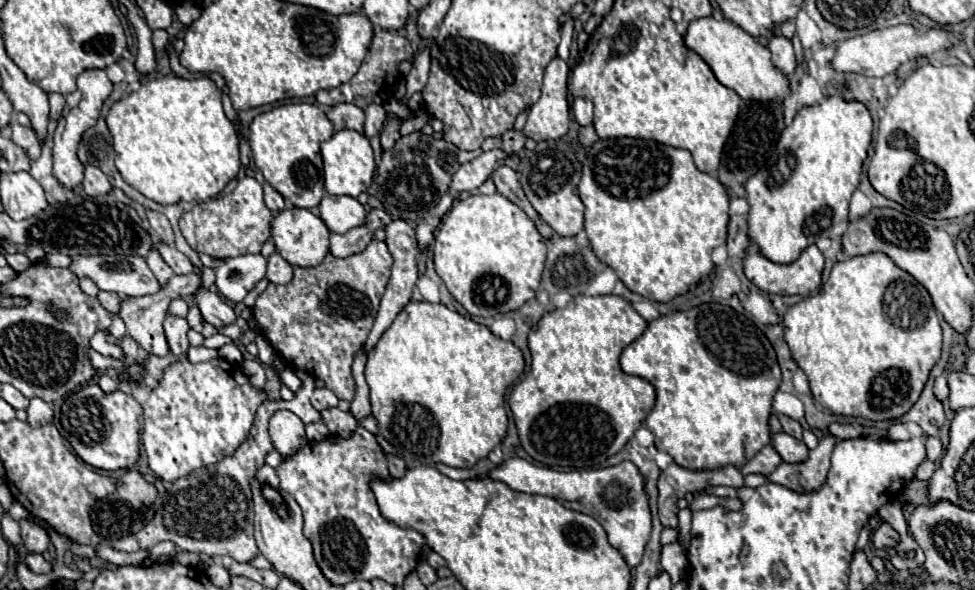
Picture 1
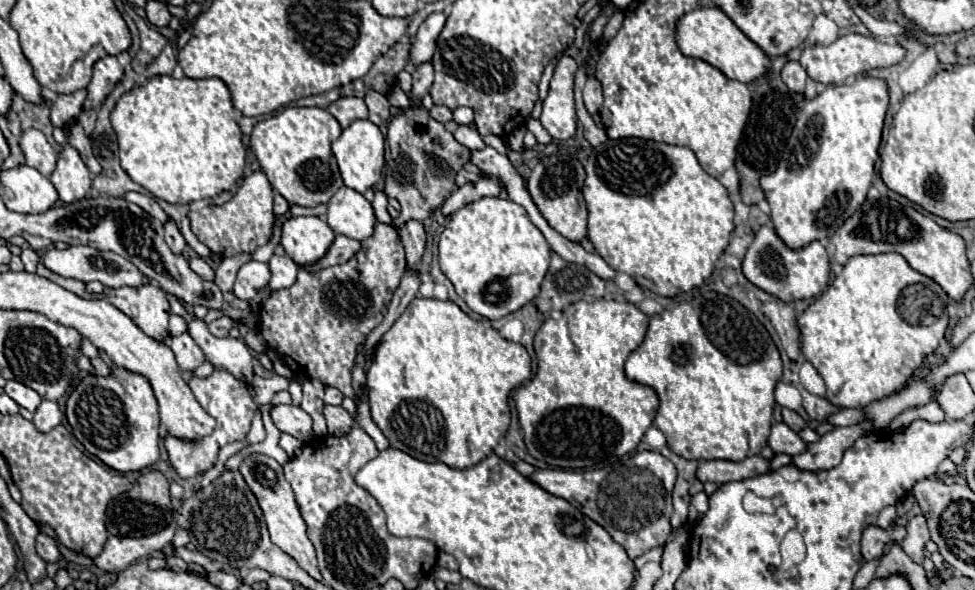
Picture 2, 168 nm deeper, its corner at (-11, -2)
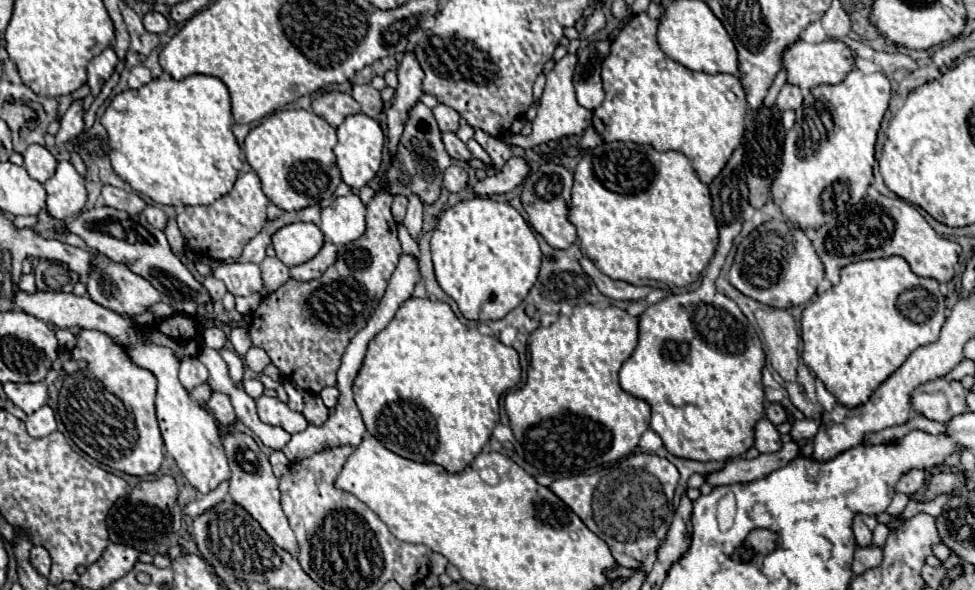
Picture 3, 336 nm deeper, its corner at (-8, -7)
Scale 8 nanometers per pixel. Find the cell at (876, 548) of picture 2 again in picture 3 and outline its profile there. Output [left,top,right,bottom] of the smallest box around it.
[852,515,876,547]

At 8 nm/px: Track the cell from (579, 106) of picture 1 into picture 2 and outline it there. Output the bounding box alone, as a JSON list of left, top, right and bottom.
[583,76,603,114]

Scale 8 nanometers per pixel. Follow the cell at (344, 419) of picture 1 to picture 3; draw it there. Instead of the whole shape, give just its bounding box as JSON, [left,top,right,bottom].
[302,393,330,425]

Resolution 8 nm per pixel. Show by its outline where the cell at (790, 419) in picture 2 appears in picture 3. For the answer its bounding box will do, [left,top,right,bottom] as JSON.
[766,403,788,425]

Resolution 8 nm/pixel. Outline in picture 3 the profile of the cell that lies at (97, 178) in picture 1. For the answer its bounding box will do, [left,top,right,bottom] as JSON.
[56,101,84,143]

